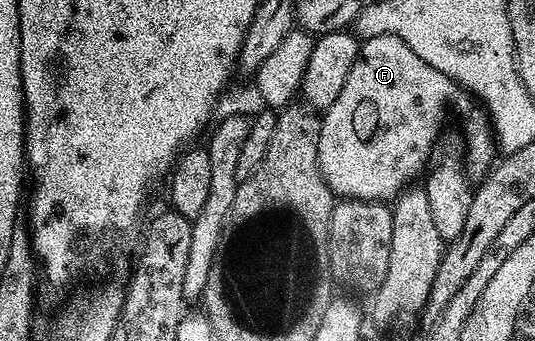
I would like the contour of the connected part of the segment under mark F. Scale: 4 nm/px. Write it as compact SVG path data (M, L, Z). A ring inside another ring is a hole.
M382 34L366 39L359 47L353 68L349 68L345 88L341 88L337 100L333 100L319 124L319 167L332 195L343 200L384 204L398 198L414 183L411 181L419 173L422 175L428 169L431 153L435 150L435 137L439 134L439 121L446 116L450 106L463 121L463 138L467 141L465 169L472 179L482 179L492 169L497 153L495 132L491 129L486 109L470 90L463 89L459 83L445 76L445 72L437 72L433 64L425 64L425 60L421 60L421 56L417 56L403 38Z

